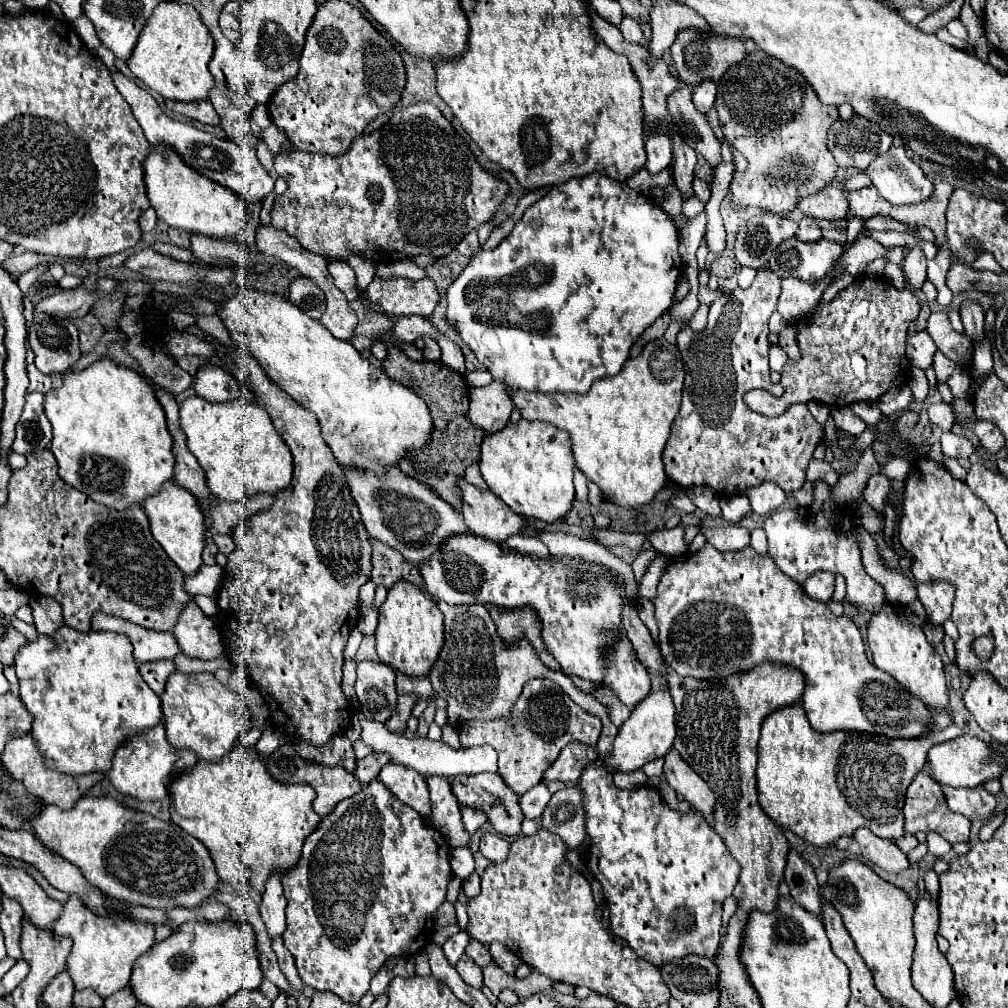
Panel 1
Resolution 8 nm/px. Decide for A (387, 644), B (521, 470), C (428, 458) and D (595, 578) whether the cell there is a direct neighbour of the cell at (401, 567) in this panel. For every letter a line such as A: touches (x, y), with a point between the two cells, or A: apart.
A: touches (406, 581)
B: apart
C: apart
D: touches (420, 575)

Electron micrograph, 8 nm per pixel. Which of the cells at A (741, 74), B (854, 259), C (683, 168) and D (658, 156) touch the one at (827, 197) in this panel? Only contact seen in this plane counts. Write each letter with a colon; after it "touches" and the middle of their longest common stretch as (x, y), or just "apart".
A: touches (814, 193)
B: apart
C: apart
D: apart

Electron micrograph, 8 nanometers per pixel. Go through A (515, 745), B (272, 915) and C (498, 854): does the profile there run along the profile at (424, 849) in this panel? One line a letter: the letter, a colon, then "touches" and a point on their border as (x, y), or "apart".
A: apart
B: touches (286, 904)
C: apart

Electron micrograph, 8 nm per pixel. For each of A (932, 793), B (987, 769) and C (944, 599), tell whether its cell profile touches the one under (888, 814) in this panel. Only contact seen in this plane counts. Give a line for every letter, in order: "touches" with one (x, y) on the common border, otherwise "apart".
A: touches (904, 798)
B: touches (939, 743)
C: apart

